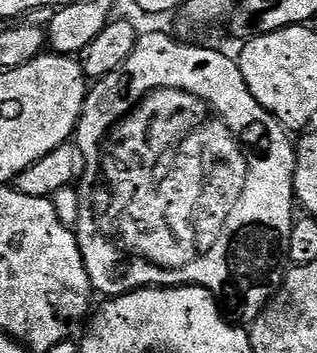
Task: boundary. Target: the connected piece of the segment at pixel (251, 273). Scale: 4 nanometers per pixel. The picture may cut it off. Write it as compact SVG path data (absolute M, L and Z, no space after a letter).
M142 33L135 44L135 52L131 52L131 56L127 56L127 60L123 60L123 64L119 64L115 72L96 79L88 87L75 131L75 147L80 161L89 158L89 170L95 169L97 138L103 137L116 123L122 122L130 110L153 90L163 88L175 88L191 96L199 96L199 100L213 107L214 111L225 119L230 132L237 135L237 141L243 144L243 149L249 157L249 165L255 171L255 176L247 179L249 194L244 193L239 209L234 210L234 219L225 230L225 239L222 242L215 240L215 244L206 254L191 260L191 264L182 265L187 286L201 286L205 290L210 290L219 299L220 305L238 323L251 324L265 310L265 305L281 287L281 281L285 279L287 273L289 237L295 221L293 181L297 167L297 151L294 139L289 139L290 131L281 125L276 116L266 112L259 104L259 100L255 100L255 96L251 96L247 80L243 80L240 65L234 59L232 62L223 51L212 50L209 46L188 46L185 42L176 42L169 34Z

